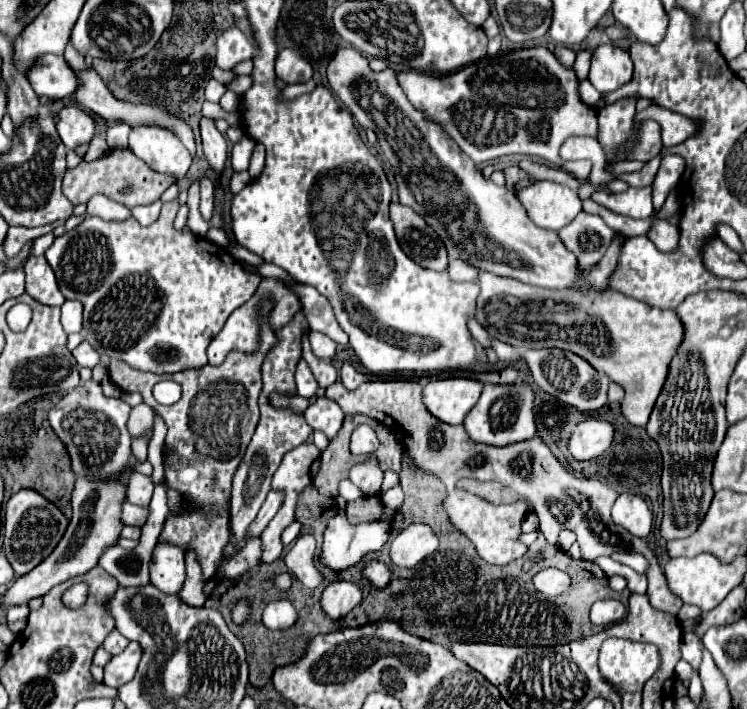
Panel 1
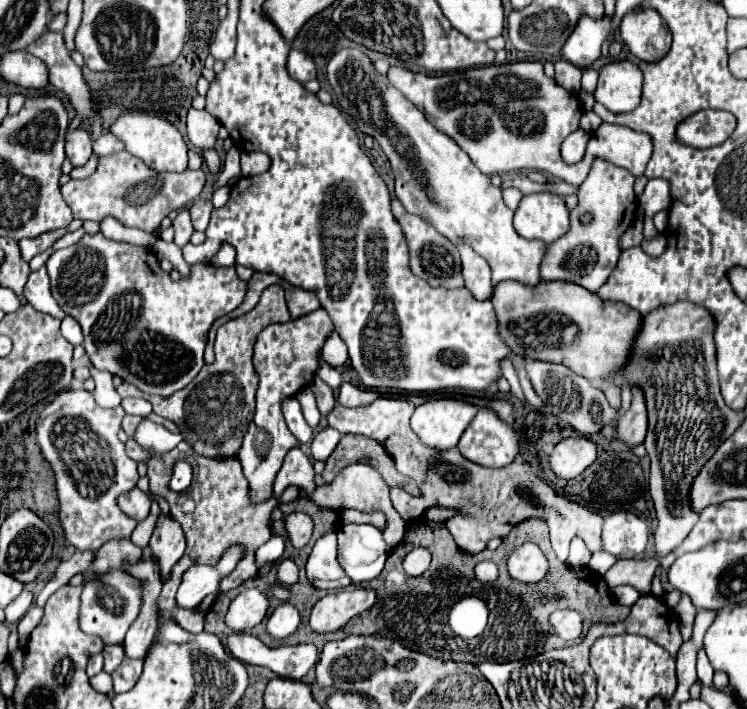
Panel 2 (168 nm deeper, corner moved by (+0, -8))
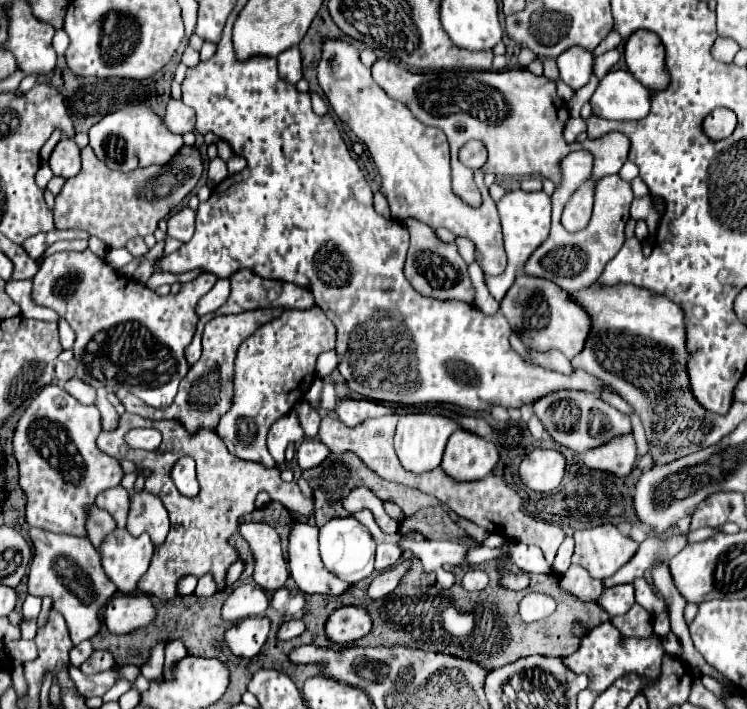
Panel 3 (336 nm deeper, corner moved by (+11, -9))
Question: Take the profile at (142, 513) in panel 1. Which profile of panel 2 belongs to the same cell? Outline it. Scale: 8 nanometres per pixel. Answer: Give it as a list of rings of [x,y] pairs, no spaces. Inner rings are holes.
[[[74,388],[60,392],[54,402],[50,402],[44,412],[40,414],[40,420],[36,424],[36,440],[40,444],[40,450],[44,458],[52,464],[56,472],[56,490],[58,490],[58,502],[60,502],[60,520],[66,530],[66,540],[70,546],[78,550],[98,550],[108,540],[122,540],[130,538],[132,530],[136,528],[136,520],[128,518],[118,508],[118,496],[126,490],[132,490],[138,482],[136,462],[126,454],[124,442],[118,438],[120,422],[124,418],[124,408],[110,408],[104,410],[94,402],[94,396],[84,388]]]

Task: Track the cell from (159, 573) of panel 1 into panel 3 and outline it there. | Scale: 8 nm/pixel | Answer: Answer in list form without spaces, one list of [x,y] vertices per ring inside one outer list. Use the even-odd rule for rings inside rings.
[[[147,489],[131,491],[131,505],[127,515],[127,531],[131,535],[147,533],[155,545],[161,545],[169,533],[169,515],[161,499]]]

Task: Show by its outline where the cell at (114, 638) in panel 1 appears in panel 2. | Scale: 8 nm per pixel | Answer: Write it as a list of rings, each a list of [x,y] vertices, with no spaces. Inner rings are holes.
[[[114,644],[114,646],[104,646],[104,672],[114,672],[120,662],[124,660],[124,648],[120,644]]]

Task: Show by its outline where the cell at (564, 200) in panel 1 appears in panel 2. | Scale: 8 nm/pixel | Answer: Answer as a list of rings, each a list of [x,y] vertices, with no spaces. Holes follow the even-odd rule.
[[[540,192],[522,198],[514,214],[516,232],[524,238],[538,238],[552,244],[570,228],[570,210],[562,196]]]

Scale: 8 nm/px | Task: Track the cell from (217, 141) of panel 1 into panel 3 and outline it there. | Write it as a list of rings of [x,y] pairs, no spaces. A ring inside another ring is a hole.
[[[169,99],[167,111],[165,111],[165,125],[173,133],[179,133],[179,135],[183,135],[187,131],[195,131],[195,115],[193,115],[193,109],[187,107],[183,101]]]

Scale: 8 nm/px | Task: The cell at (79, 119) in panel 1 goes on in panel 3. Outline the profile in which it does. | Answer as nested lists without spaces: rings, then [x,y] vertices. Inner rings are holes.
[[[63,137],[51,157],[49,157],[49,167],[53,171],[53,175],[59,175],[59,177],[65,177],[65,179],[71,179],[75,177],[79,171],[81,171],[81,157],[79,157],[79,147],[73,139],[67,139]]]

